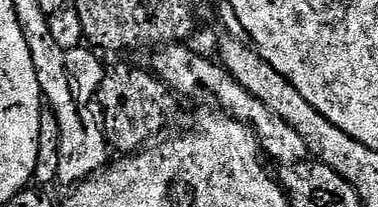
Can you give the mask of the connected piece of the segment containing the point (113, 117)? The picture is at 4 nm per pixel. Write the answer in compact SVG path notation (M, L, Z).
M116 64L105 71L100 83L98 104L102 109L104 137L120 154L135 154L151 145L157 139L155 136L163 130L164 120L170 119L176 108L177 97L172 89L159 76L147 67L144 68L135 68L132 64Z

